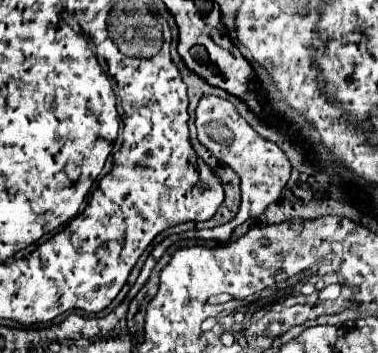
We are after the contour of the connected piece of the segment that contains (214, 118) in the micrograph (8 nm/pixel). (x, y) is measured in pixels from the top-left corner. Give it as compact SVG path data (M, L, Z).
M205 96L199 100L199 106L195 110L197 120L197 134L199 134L199 142L219 160L225 160L225 164L229 168L233 168L239 178L241 178L241 208L239 214L223 224L223 226L215 226L211 230L191 230L193 236L199 238L207 238L207 240L229 240L231 232L243 224L249 218L257 218L271 202L275 202L281 194L281 190L285 188L289 176L291 176L291 164L287 160L287 156L283 154L283 150L279 146L275 146L273 142L267 142L265 138L261 138L235 110L235 106L229 100L217 98L217 96Z

